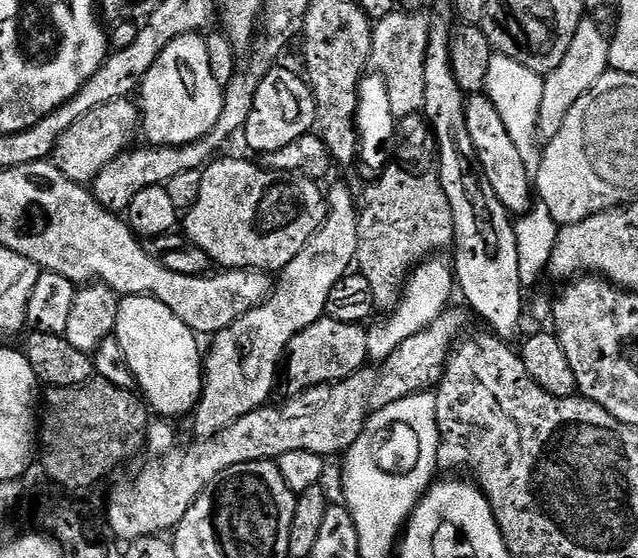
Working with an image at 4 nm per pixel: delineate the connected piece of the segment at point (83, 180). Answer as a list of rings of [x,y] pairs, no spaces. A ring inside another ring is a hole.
[[[121,99],[120,101],[108,101],[108,105],[100,105],[72,125],[60,141],[56,141],[52,161],[74,183],[83,185],[93,184],[94,179],[105,167],[110,164],[118,155],[131,146],[130,138],[134,131],[140,127],[140,111],[137,106],[133,107],[130,99]]]

